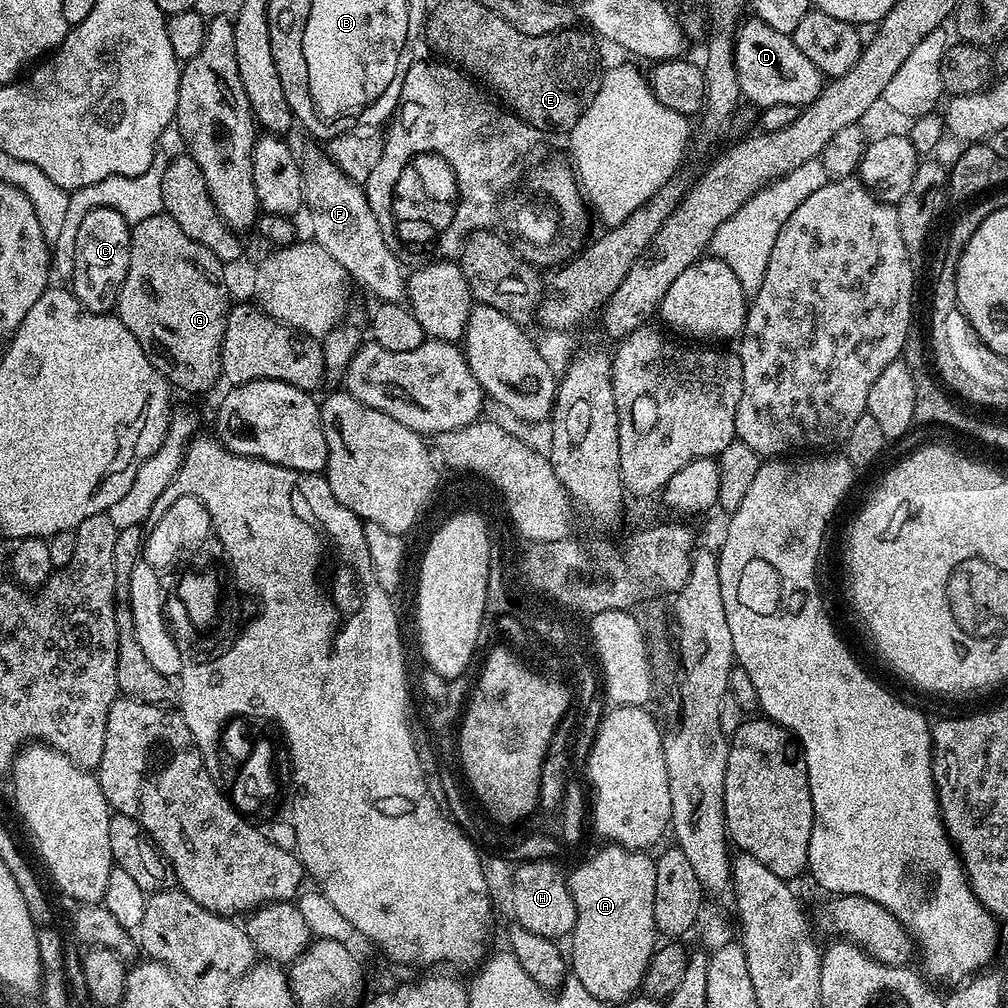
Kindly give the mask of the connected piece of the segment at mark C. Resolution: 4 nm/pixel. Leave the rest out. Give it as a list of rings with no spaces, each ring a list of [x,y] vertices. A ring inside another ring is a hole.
[[[92,209],[81,220],[75,238],[74,272],[70,290],[87,312],[111,313],[130,266],[132,228],[117,210]]]

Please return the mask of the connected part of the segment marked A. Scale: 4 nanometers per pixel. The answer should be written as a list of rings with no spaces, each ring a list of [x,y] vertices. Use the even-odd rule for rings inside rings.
[[[598,849],[596,856],[590,857],[585,864],[580,864],[573,872],[567,873],[568,889],[576,911],[576,921],[570,933],[570,972],[605,1006],[620,1006],[641,991],[646,966],[658,947],[658,933],[654,922],[656,862],[651,855],[648,857],[649,853],[644,850],[609,849]]]

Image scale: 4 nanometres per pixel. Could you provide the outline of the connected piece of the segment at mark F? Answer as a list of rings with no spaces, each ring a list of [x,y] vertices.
[[[313,145],[301,151],[299,159],[304,206],[313,221],[313,241],[329,251],[349,277],[374,294],[377,301],[401,303],[407,297],[406,272],[403,263],[386,246],[363,187],[349,179],[319,145]]]

